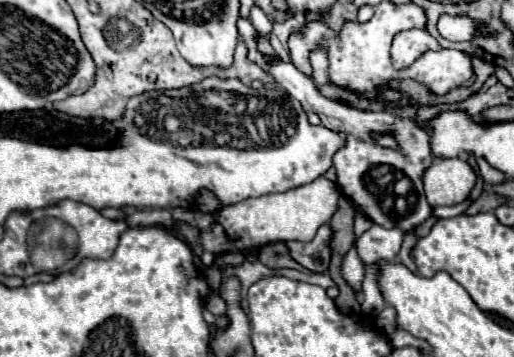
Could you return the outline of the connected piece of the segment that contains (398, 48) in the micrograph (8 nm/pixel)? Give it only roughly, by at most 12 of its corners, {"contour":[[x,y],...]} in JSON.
{"contour":[[425,29],[393,37],[391,63],[407,69],[423,53],[439,51]]}

